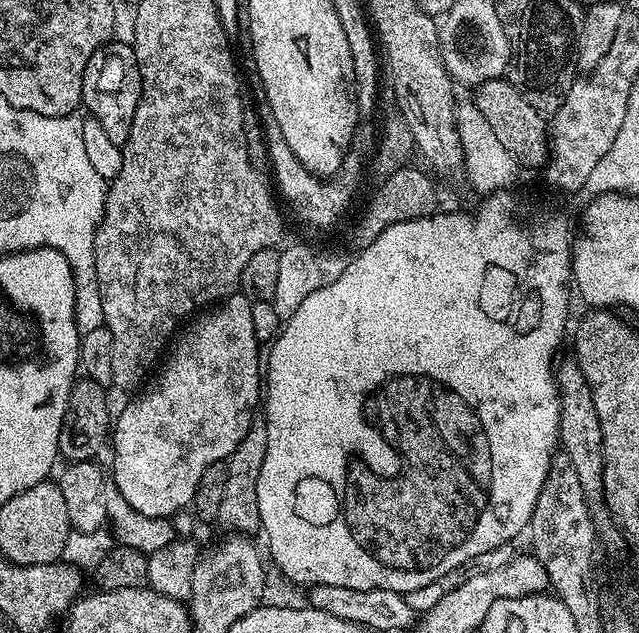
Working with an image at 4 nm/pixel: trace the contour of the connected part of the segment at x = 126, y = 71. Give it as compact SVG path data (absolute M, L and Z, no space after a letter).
M109 42L101 49L97 49L93 57L89 57L89 65L85 65L83 78L82 106L87 107L86 114L90 118L101 121L105 133L113 140L113 145L123 147L129 141L133 113L137 113L142 92L143 78L139 72L139 62L135 56L134 46L130 42Z

